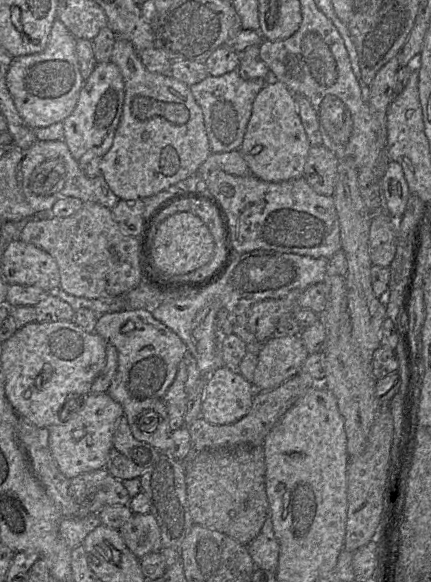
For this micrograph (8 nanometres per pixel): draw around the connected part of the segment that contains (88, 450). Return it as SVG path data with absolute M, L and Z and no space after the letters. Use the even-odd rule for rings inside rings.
M107 392L89 393L88 395L81 397L87 397L92 401L82 402L82 400L77 400L75 404L68 406L66 413L59 418L62 422L61 424L53 424L47 427L49 430L48 443L50 452L59 470L68 479L74 478L85 472L105 468L112 447L116 424L119 418L124 415L121 404L115 401ZM76 429L83 430L83 437L77 440L74 439L73 436L73 431Z

